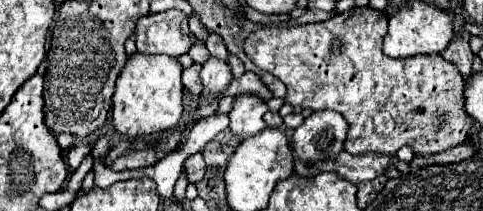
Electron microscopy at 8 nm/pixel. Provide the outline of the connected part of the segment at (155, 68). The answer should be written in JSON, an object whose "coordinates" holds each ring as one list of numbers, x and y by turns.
{"coordinates":[[134,54,128,58,126,66,120,72,116,90,112,96,112,124,114,128,128,136,148,136,176,128,184,112,184,84,182,84,182,66,176,58,170,56,144,56]]}

